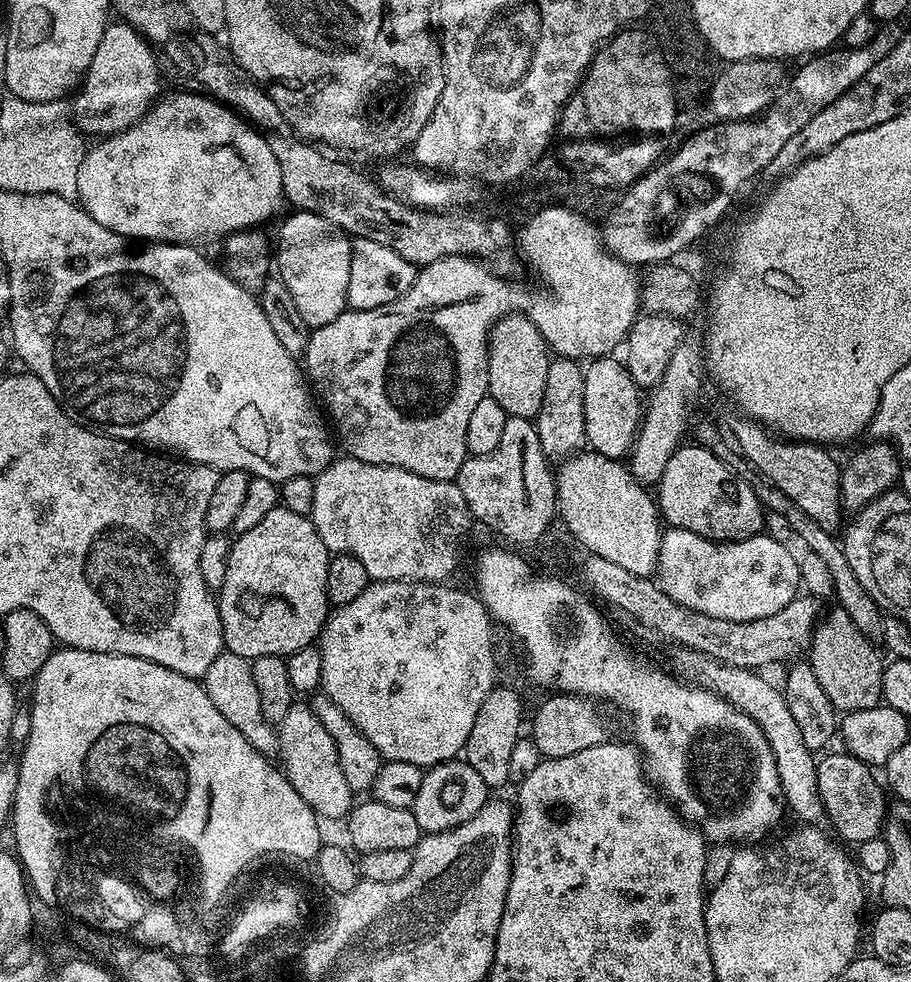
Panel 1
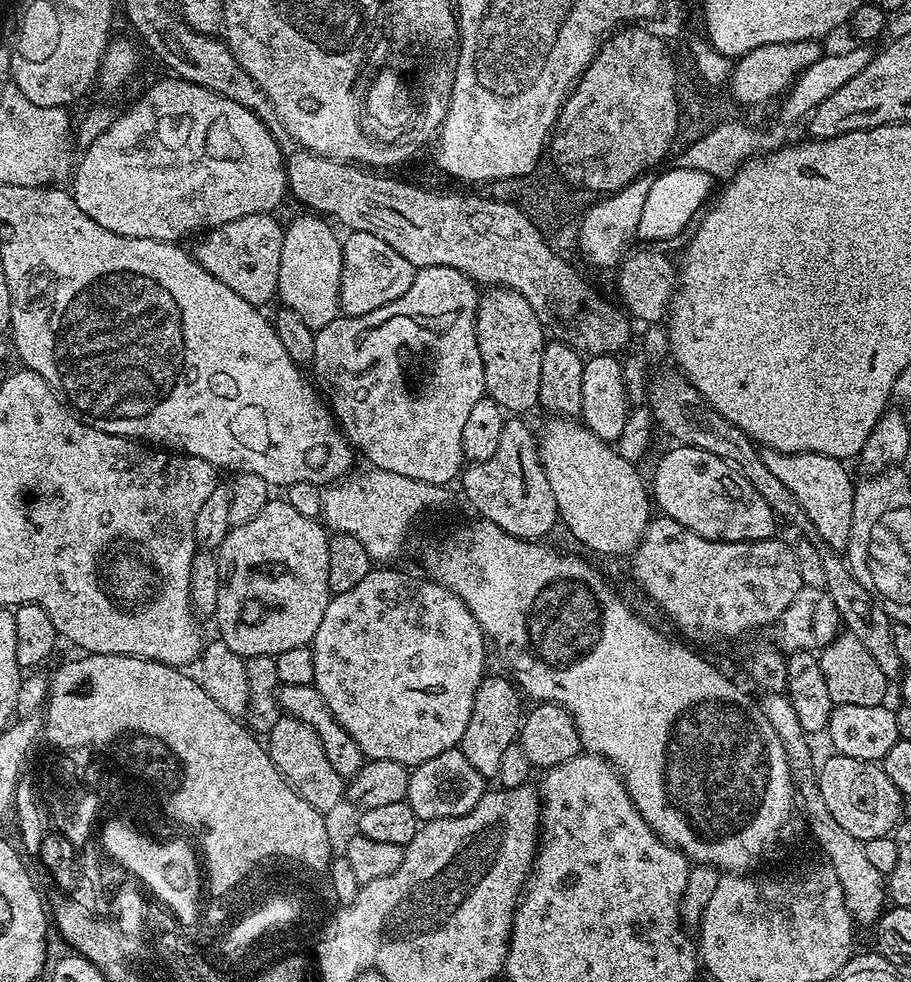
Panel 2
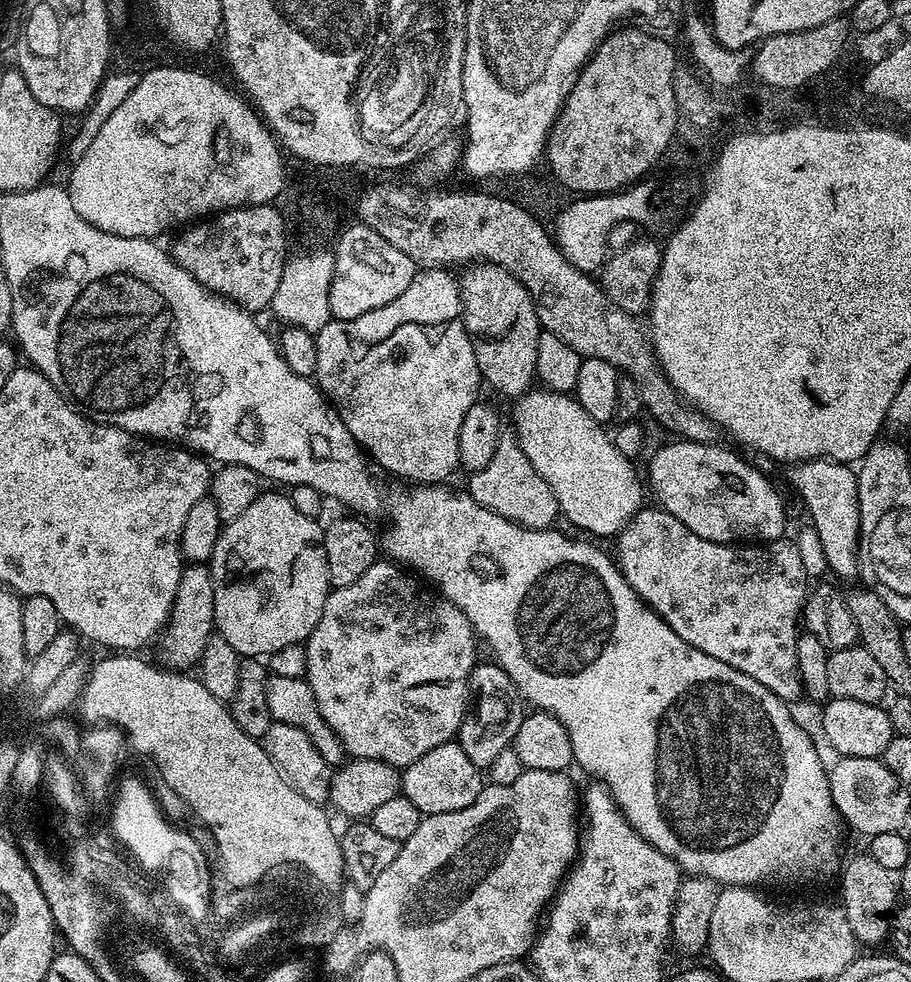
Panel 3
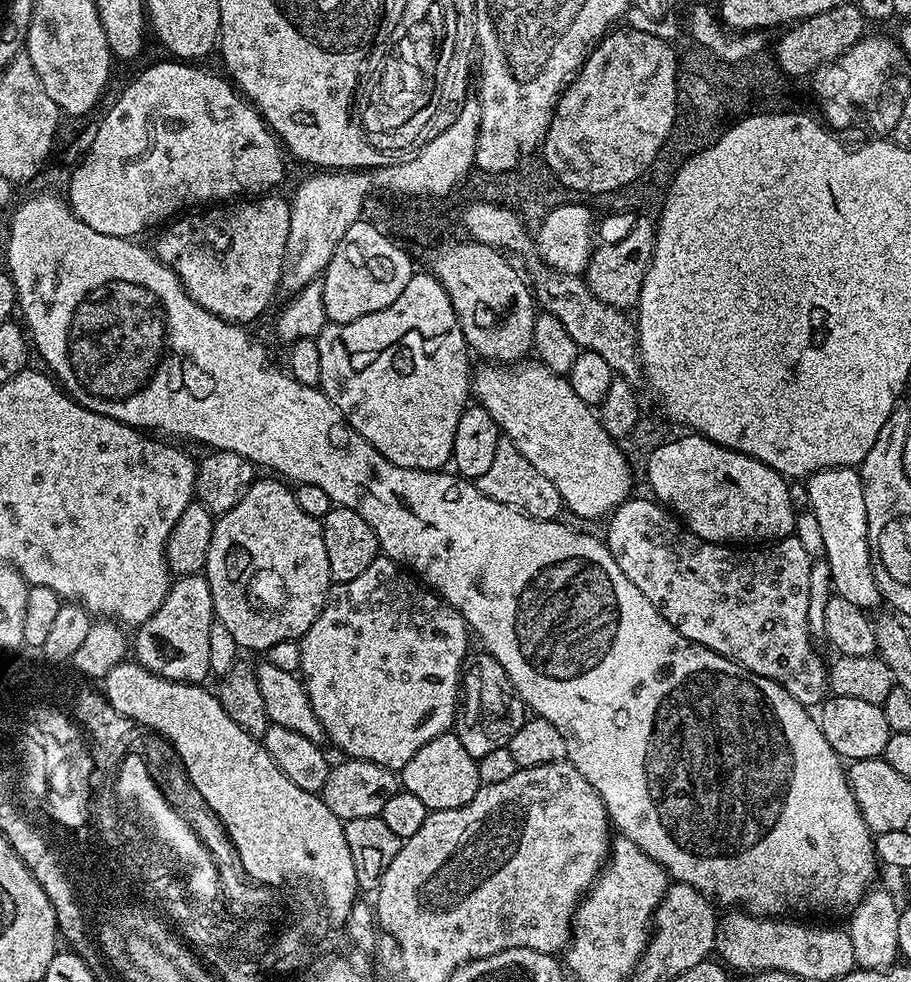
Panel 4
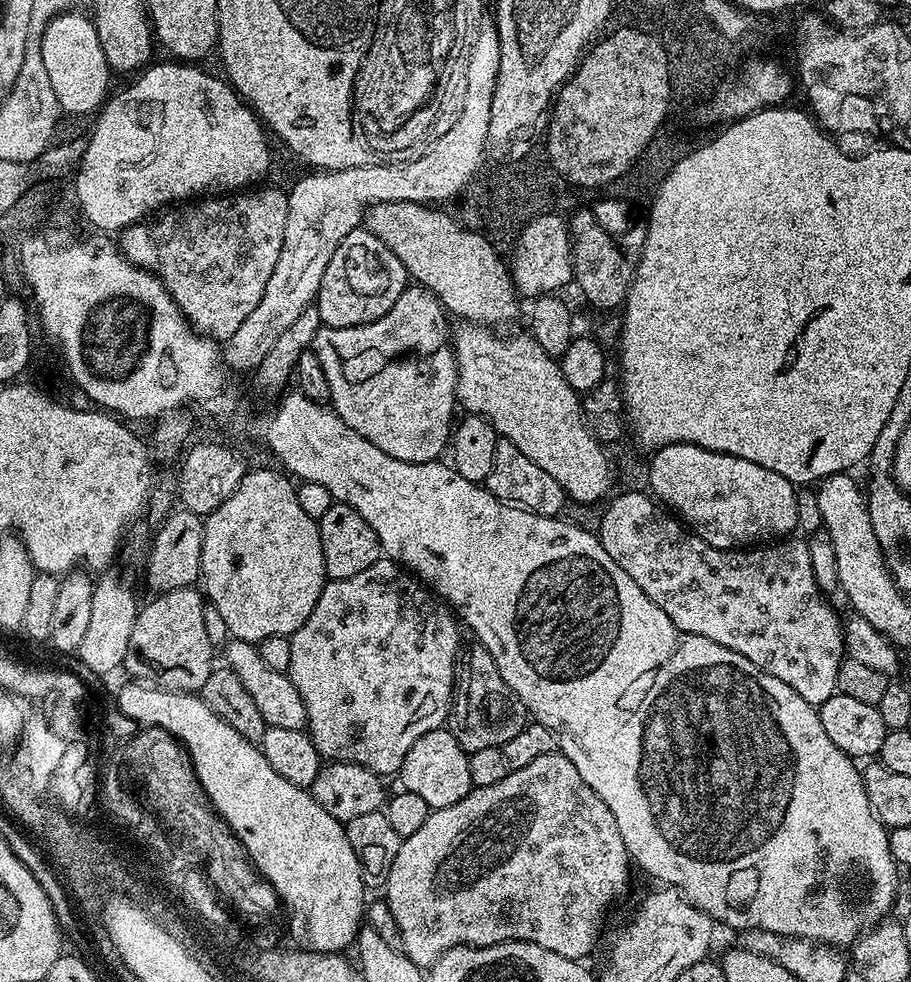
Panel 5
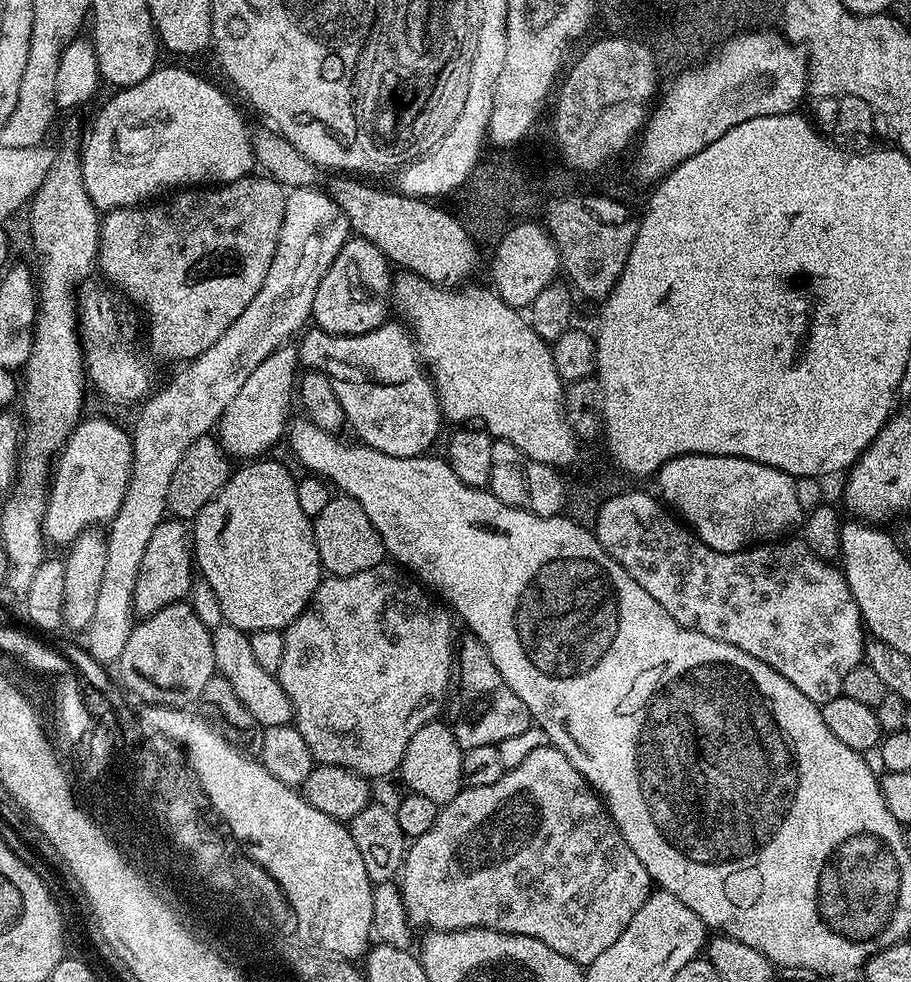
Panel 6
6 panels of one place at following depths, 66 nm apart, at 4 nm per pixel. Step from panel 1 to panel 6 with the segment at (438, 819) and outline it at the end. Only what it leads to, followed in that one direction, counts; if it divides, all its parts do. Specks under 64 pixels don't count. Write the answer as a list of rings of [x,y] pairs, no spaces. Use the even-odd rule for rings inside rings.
[[[439,719],[431,720],[406,746],[406,754],[402,758],[398,769],[398,776],[404,779],[405,789],[414,794],[422,794],[422,798],[430,798],[438,806],[449,804],[456,795],[465,787],[464,775],[462,774],[462,762],[464,761],[465,749],[461,748],[458,738],[454,738],[451,727]]]

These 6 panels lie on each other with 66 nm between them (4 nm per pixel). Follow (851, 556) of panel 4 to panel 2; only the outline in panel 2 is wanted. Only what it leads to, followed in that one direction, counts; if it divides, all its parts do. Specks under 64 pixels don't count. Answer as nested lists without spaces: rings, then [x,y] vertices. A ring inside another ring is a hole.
[[[773,452],[763,453],[766,466],[781,482],[790,486],[790,494],[798,498],[802,510],[814,522],[814,530],[818,530],[820,540],[835,552],[843,553],[850,538],[850,522],[854,510],[854,494],[856,484],[847,472],[845,461],[835,460],[832,456],[817,452]]]

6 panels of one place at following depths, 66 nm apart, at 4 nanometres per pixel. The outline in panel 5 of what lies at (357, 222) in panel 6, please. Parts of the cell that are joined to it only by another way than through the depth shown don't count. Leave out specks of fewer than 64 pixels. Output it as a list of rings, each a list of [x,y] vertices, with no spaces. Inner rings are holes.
[[[386,202],[367,209],[363,227],[373,232],[406,266],[415,283],[428,288],[440,299],[445,313],[461,316],[461,321],[477,326],[500,326],[520,312],[521,301],[509,265],[496,253],[489,237],[466,228],[455,215],[447,216],[436,206],[414,202]]]

